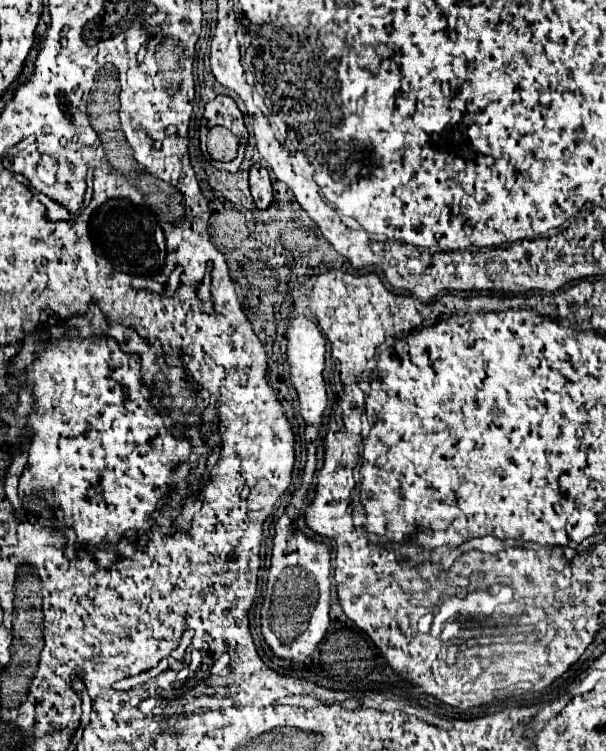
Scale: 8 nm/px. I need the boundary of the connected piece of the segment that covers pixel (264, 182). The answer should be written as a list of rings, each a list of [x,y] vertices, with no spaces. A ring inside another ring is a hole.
[[[256,163],[250,169],[250,191],[258,209],[268,209],[272,203],[272,183],[268,171]]]

